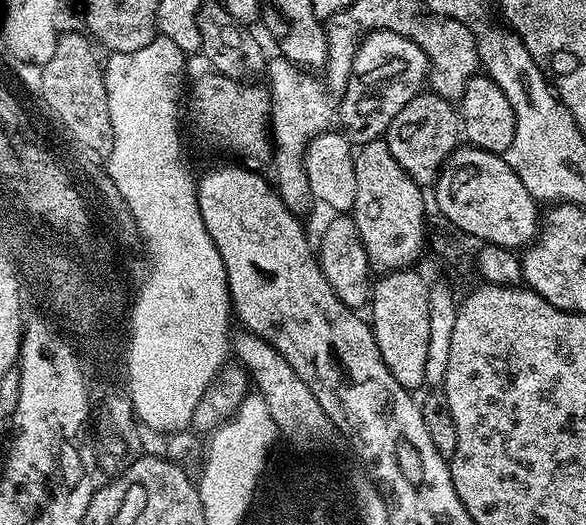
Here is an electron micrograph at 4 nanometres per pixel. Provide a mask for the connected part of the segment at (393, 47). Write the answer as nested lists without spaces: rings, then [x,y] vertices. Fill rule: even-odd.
[[[370,32],[355,54],[353,73],[349,75],[349,82],[339,100],[340,127],[358,145],[384,137],[395,114],[399,114],[401,104],[420,96],[428,79],[427,54],[423,54],[421,47],[411,42],[411,38],[403,38],[403,34],[394,32]]]

